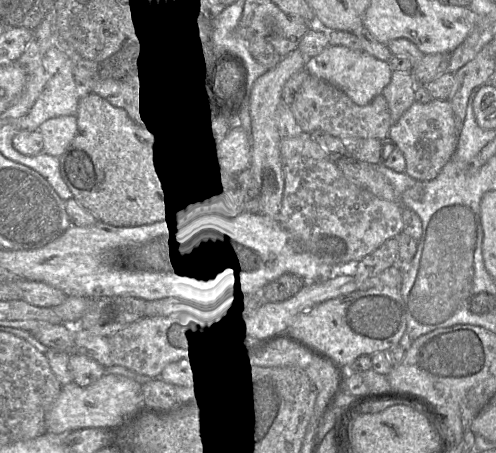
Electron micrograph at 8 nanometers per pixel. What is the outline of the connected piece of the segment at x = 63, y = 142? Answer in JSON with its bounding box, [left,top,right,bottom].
[39,115,78,156]

